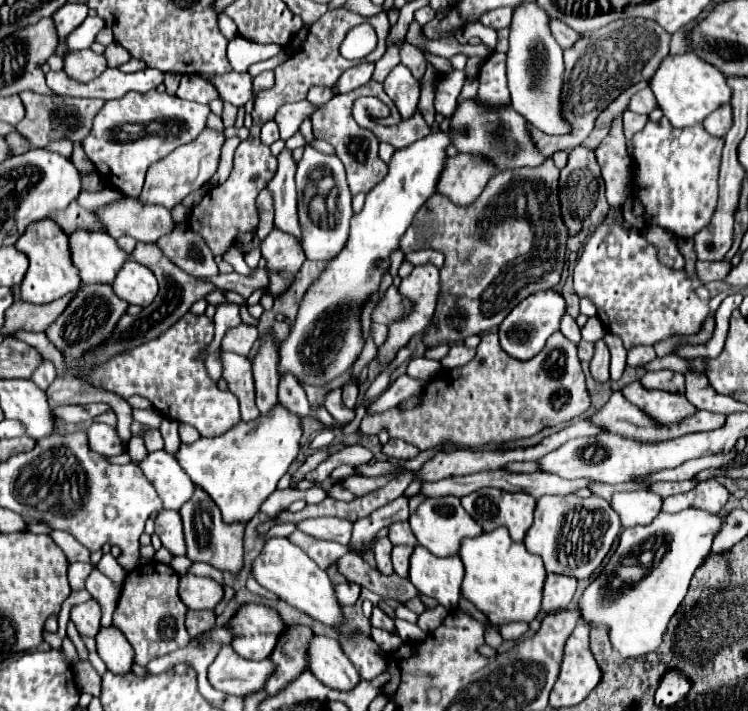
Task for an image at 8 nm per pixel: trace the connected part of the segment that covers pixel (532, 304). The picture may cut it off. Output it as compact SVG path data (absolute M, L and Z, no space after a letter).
M548 289L548 291L538 291L530 297L526 297L500 323L498 335L500 335L502 349L518 361L530 361L532 357L536 357L544 349L548 337L554 335L560 329L560 319L562 319L564 313L566 313L566 301L558 291Z

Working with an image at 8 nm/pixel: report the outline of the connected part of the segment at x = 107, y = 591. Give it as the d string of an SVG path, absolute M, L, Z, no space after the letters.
M94 569L86 579L86 591L90 591L90 595L98 601L102 609L102 625L112 623L112 613L116 609L116 599L120 595L120 589L104 573Z

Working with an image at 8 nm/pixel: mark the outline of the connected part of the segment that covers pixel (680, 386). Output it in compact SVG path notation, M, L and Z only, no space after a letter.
M650 371L640 379L644 389L662 389L668 393L684 393L684 375L674 371Z

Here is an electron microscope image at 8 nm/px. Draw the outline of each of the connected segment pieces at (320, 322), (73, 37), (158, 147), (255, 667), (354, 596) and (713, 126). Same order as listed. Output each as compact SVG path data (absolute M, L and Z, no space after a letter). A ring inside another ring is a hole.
M434 131L430 137L394 153L388 175L368 195L364 209L352 217L346 247L328 261L314 283L306 289L296 323L286 339L278 343L278 375L294 375L300 385L326 387L332 379L344 375L360 357L364 335L360 309L380 289L384 273L390 269L390 255L400 247L400 237L410 227L414 213L434 193L436 181L446 161L450 133Z
M88 15L86 21L78 29L74 29L74 33L70 33L70 37L66 39L68 49L70 51L72 49L88 49L94 43L94 39L102 27L104 27L104 21L100 17Z
M148 91L148 93L128 93L122 99L108 101L98 113L98 119L94 119L94 129L90 131L90 137L82 141L82 149L88 155L88 159L96 165L102 181L106 185L116 187L126 197L138 197L142 191L146 171L152 163L160 161L168 153L172 153L176 147L194 141L206 127L206 119L210 115L208 105L184 101L180 97L172 97L168 93ZM124 125L144 125L144 135L130 139L122 127Z
M222 645L214 663L208 667L208 681L214 689L226 695L252 695L266 689L268 677L272 677L276 665L270 659L246 661L238 657L232 645Z
M342 583L342 585L336 585L334 589L336 589L338 601L344 605L354 605L360 597L360 587L354 583Z
M722 105L704 119L704 127L714 137L724 137L732 125L732 107Z

